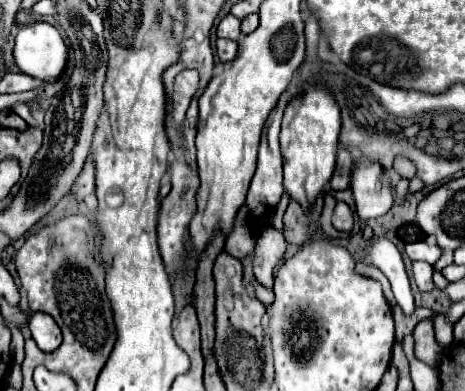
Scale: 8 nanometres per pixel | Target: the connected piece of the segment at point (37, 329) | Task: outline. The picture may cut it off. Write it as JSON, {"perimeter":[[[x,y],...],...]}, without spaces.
{"perimeter":[[[35,312],[29,320],[29,330],[43,352],[53,352],[61,344],[61,330],[49,314]]]}

